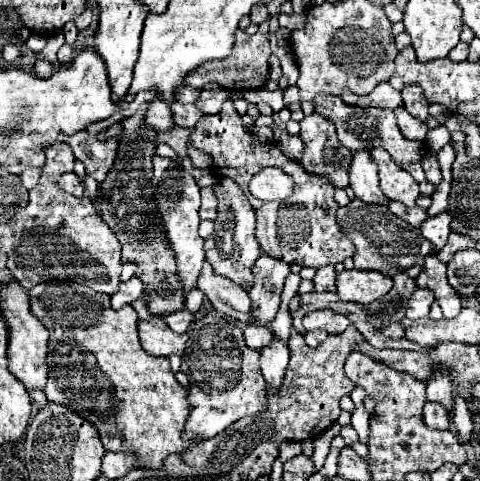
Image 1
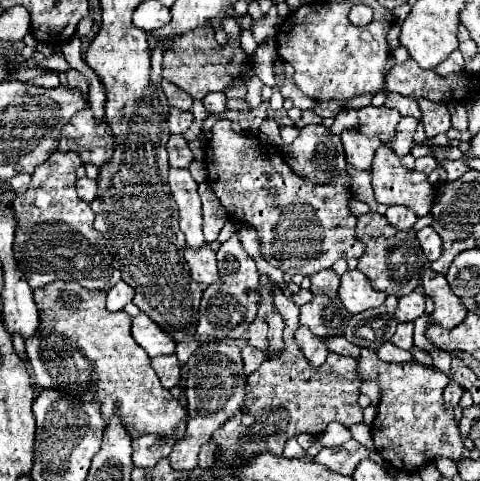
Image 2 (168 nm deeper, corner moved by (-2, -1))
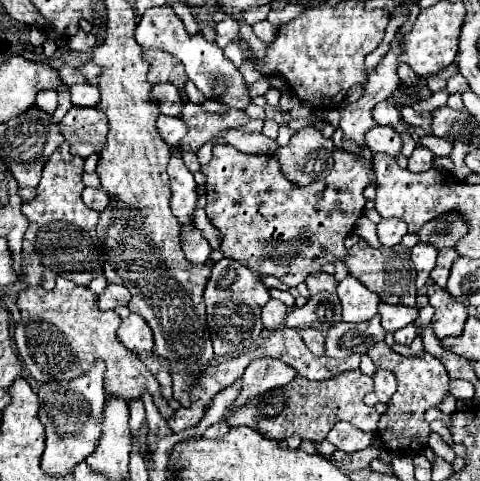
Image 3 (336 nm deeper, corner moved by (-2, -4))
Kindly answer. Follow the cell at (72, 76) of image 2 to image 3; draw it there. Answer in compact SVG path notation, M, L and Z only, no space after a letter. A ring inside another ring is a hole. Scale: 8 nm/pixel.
M75 84L71 86L71 102L75 106L93 108L99 104L99 90L93 84Z

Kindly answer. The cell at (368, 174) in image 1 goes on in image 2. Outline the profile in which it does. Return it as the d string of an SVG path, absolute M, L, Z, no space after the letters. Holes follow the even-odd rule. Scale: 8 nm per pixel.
M345 131L341 135L341 141L343 141L343 147L345 147L347 163L353 165L359 171L371 173L375 151L381 145L379 139L367 139L367 137L359 135L359 131Z

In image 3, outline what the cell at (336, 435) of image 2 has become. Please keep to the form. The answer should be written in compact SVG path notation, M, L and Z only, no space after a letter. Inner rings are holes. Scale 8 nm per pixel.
M339 422L337 426L331 428L331 432L327 434L327 440L331 444L335 444L339 450L351 454L351 452L357 452L357 450L363 450L371 444L371 434L363 432L363 430L357 430L355 426L351 426L349 422Z

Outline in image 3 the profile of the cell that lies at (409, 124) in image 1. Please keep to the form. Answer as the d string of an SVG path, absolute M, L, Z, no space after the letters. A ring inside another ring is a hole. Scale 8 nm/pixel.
M375 126L365 134L365 146L377 154L385 152L391 156L397 156L401 152L401 138L399 132L395 132L391 126Z

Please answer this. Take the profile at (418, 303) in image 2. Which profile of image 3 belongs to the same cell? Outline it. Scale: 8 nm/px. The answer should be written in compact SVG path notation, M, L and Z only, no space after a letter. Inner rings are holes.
M379 304L379 316L381 316L381 326L387 332L395 332L411 322L417 320L419 308L409 308L409 306L391 306L391 304Z

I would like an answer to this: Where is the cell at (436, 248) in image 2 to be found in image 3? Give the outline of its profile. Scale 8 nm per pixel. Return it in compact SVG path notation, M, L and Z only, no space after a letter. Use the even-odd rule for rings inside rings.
M419 242L413 250L411 250L411 262L415 264L417 270L417 290L421 290L427 282L429 282L429 272L435 268L435 258L437 258L437 250Z

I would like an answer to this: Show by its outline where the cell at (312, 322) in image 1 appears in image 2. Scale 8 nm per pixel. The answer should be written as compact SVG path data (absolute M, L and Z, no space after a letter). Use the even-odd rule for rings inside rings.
M313 297L307 305L301 307L299 323L309 327L313 335L321 339L331 339L343 335L351 315L337 297Z

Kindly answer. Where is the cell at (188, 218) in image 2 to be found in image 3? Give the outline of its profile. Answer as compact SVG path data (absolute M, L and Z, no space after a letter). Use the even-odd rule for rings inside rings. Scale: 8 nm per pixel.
M177 148L171 150L171 160L167 166L169 174L169 186L171 186L171 212L179 218L181 224L191 224L189 216L195 210L197 202L197 184L193 180L193 174L187 170L187 166L181 160L181 152Z

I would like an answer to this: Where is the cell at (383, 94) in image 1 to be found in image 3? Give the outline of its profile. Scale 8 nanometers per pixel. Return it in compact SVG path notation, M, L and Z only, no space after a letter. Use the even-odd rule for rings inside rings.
M411 106L401 108L401 116L411 126L421 126L427 136L431 136L431 112L415 112Z

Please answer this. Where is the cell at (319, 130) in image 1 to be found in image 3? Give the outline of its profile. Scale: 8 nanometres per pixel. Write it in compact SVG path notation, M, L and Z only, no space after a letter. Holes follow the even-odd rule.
M311 126L297 130L291 142L275 150L281 170L297 186L305 186L317 180L325 180L333 166L333 140L325 140L323 134Z

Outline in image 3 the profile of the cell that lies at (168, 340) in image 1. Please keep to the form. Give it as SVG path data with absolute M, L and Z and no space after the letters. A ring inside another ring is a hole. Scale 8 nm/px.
M129 314L127 318L123 318L117 330L117 338L125 348L133 350L135 354L143 350L153 352L153 332L139 314Z

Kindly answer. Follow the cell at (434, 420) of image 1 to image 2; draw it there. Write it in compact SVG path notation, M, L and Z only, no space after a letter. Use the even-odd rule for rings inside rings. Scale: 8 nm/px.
M451 381L445 391L443 391L443 403L449 407L449 409L455 409L457 403L459 403L459 397L463 393L463 387L459 387L455 381Z

